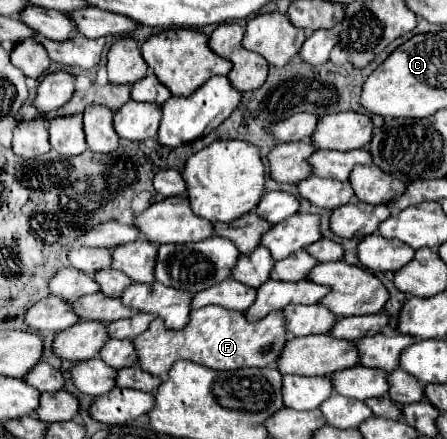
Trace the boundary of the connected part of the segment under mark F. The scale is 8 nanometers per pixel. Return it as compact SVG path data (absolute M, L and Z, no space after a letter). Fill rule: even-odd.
M206 306L190 312L190 322L182 330L164 328L162 320L150 322L150 328L132 340L138 352L138 366L152 376L166 376L176 360L190 360L194 364L212 370L238 370L248 366L270 366L276 362L286 342L286 328L282 312L270 312L270 316L248 322L242 312L224 310L220 306Z

